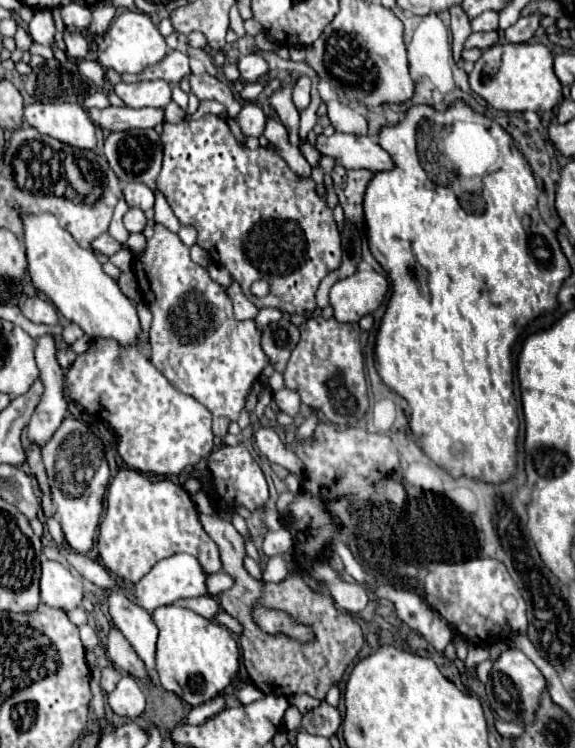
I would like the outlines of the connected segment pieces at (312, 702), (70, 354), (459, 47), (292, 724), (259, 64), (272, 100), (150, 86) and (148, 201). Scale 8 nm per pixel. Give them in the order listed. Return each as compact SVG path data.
M295 694L295 696L289 698L289 702L295 704L303 714L309 712L309 710L313 710L313 708L317 708L317 704L321 704L317 698L311 698L309 694Z
M63 348L63 350L57 352L57 360L59 360L59 366L61 366L63 370L67 370L67 368L73 364L75 358L77 358L77 354L75 354L71 348Z
M460 5L451 7L449 12L451 16L450 29L453 36L452 55L454 60L459 62L461 52L463 52L463 44L465 44L467 36L471 34L471 20Z
M289 706L287 708L287 712L283 716L283 728L289 730L289 732L301 728L301 712L295 706Z
M249 54L249 56L241 56L239 62L239 72L241 72L241 80L243 82L257 82L263 74L267 74L267 62L261 54Z
M280 87L268 99L271 108L275 111L280 121L285 124L291 144L299 144L300 114L292 101L293 87Z
M141 80L135 84L119 82L115 86L115 94L129 108L143 108L143 106L165 108L171 102L171 86L165 84L165 80Z
M137 182L125 184L123 194L125 194L127 204L133 206L133 208L141 208L141 210L153 208L153 192L151 192L151 188L145 186L145 184L137 184Z

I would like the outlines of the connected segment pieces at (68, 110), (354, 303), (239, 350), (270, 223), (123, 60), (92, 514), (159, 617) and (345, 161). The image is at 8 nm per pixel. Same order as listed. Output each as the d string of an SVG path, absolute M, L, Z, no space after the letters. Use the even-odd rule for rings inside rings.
M43 104L25 106L25 120L41 134L61 140L73 148L93 150L97 146L95 126L79 104Z
M375 270L355 272L331 288L331 306L339 322L359 322L365 314L379 308L387 294L387 280Z
M155 224L155 234L147 240L147 250L135 256L133 272L139 284L143 300L149 304L153 322L149 330L151 344L151 362L153 366L183 394L201 402L213 414L213 434L225 436L229 422L239 418L239 412L245 406L245 398L253 388L253 382L259 378L261 370L269 364L267 356L261 350L261 332L253 320L237 322L233 318L233 306L225 288L213 282L207 270L199 264L193 264L189 258L189 248L179 240L177 234L169 232L165 226Z
M205 114L201 116L199 120L193 120L193 118L185 118L177 124L171 124L171 122L165 122L163 124L163 132L161 132L161 142L163 142L163 166L161 166L161 172L157 176L157 188L165 194L171 210L175 212L175 216L179 218L181 224L185 226L193 226L197 230L197 244L209 252L209 258L211 262L215 264L221 264L225 266L231 276L241 284L243 288L243 294L257 306L257 308L279 308L283 312L289 312L289 314L305 314L307 310L313 312L317 306L315 306L315 290L319 286L319 282L325 278L325 274L333 272L335 268L341 266L341 236L339 236L339 230L335 228L335 222L333 222L333 210L327 208L327 202L325 198L317 196L315 194L315 182L311 178L305 178L305 180L299 180L291 170L289 166L285 164L283 158L279 158L279 154L271 148L257 148L257 150L249 150L247 146L239 144L233 136L233 132L229 130L227 122L215 114ZM257 280L265 280L271 290L265 298L259 298L251 292L251 284L257 282Z
M123 10L119 16L113 18L111 26L107 28L103 36L103 44L99 46L97 54L99 54L99 62L103 68L113 68L119 74L123 72L139 74L143 68L165 58L167 44L147 14L137 12L137 10Z
M65 418L53 438L43 446L43 464L47 468L55 514L59 516L65 546L71 552L87 554L93 548L93 536L103 512L103 498L109 484L109 466L103 452L103 442L87 428L87 424Z
M175 604L159 606L153 612L153 622L159 628L155 660L165 690L175 692L191 706L197 706L215 698L235 680L239 670L239 648L225 626Z
M335 132L333 136L319 134L315 148L323 156L333 158L335 164L343 168L365 168L371 172L393 168L391 156L369 136L355 136L341 132Z

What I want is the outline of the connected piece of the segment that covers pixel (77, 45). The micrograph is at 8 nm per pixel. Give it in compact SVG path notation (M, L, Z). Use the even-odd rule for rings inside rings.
M63 32L63 40L67 44L67 56L69 58L75 58L75 60L83 60L89 52L89 46L87 46L87 40L81 32Z

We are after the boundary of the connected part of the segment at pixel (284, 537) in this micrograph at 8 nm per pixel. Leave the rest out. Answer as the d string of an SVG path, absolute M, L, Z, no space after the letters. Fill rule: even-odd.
M281 528L279 532L269 532L269 544L263 544L263 554L275 556L293 548L295 548L295 540L291 532L287 528Z

